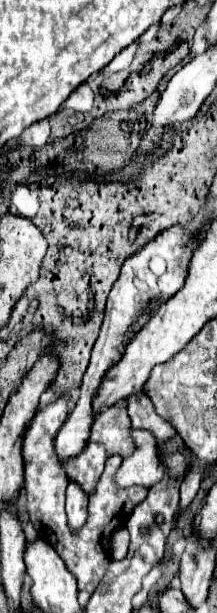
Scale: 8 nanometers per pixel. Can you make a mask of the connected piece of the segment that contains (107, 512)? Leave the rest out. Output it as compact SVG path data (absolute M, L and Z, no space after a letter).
M64 395L50 403L48 407L40 409L36 417L32 419L32 425L28 427L24 435L24 481L26 481L26 497L28 497L28 513L34 529L38 535L54 545L54 549L60 553L60 557L66 561L68 569L76 575L78 579L78 589L84 589L88 593L94 593L100 579L104 577L108 563L110 563L110 537L114 529L124 525L128 521L128 515L132 509L146 499L148 489L146 487L128 487L128 489L118 489L112 481L114 471L120 467L122 457L112 455L106 459L106 467L102 477L98 479L98 485L94 493L90 495L90 505L88 505L88 519L80 531L70 531L68 521L66 521L66 511L64 511L64 493L66 493L66 477L64 469L60 467L60 461L54 451L54 439L56 431L64 425L64 419L68 417L70 411L70 395Z

